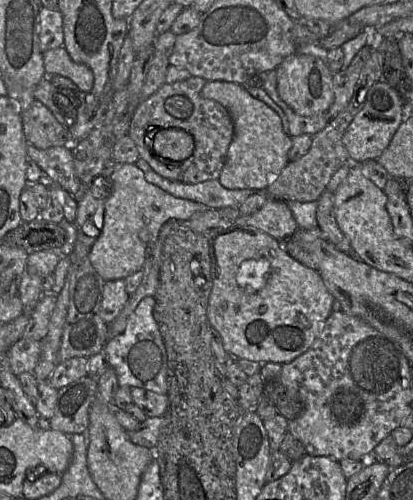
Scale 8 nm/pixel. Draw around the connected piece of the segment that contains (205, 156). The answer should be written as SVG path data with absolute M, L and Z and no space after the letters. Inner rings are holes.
M191 76L188 79L177 81L172 84L164 83L147 100L138 105L132 116L128 134L135 143L139 156L147 162L152 170L166 179L187 184L196 184L207 180L215 180L219 178L221 170L224 166L228 147L233 138L233 121L229 112L220 103L202 97L201 91L206 82L207 80L202 77ZM168 128L182 129L188 132L194 140L194 150L192 155L184 160L179 166L172 166L169 163L170 160L163 157L161 161L155 159L150 154L144 142L147 131Z

